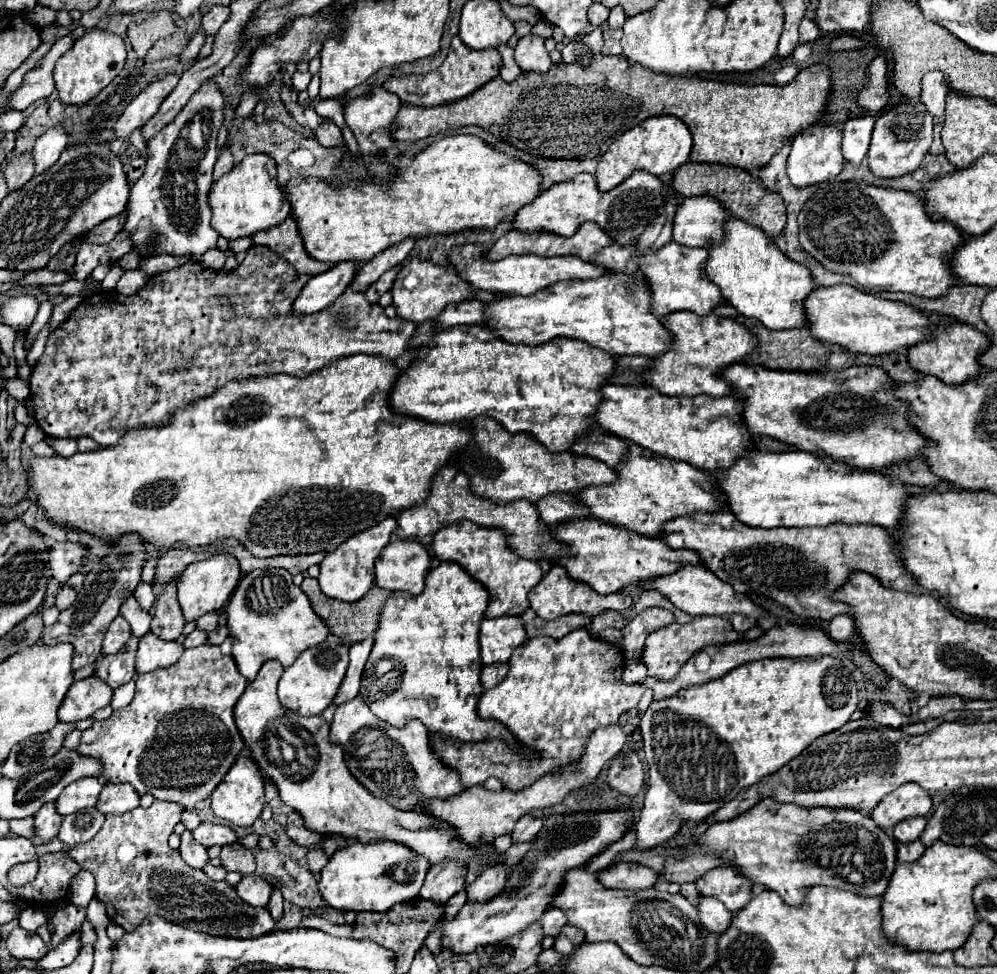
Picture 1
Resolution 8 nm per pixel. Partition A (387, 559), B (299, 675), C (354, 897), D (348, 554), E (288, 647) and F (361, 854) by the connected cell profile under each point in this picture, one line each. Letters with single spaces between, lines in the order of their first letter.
A
B
C F
D
E

